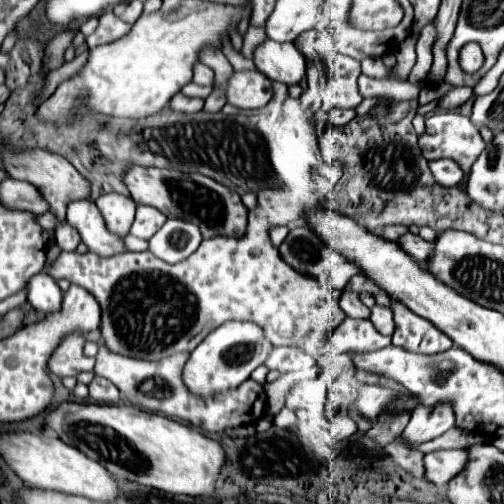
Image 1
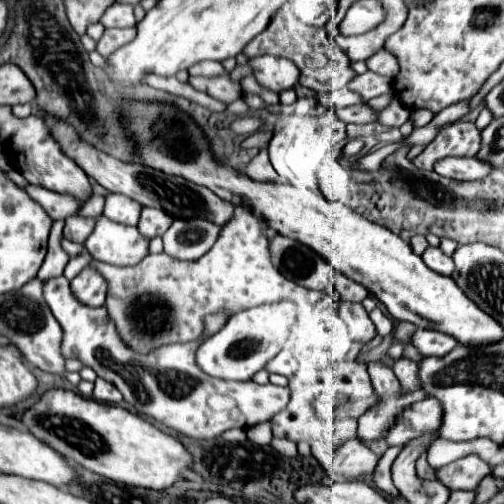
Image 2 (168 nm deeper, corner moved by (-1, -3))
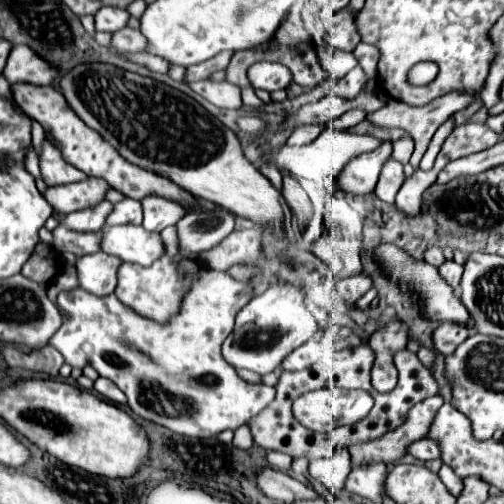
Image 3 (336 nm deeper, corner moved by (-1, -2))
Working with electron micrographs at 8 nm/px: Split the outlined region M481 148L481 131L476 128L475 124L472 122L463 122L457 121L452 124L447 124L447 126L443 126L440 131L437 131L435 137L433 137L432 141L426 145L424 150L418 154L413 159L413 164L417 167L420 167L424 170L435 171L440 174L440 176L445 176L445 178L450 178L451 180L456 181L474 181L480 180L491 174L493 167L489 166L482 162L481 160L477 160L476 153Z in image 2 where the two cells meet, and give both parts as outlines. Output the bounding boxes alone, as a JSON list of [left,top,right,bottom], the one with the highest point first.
[[413,121,481,171],[433,157,493,181]]

